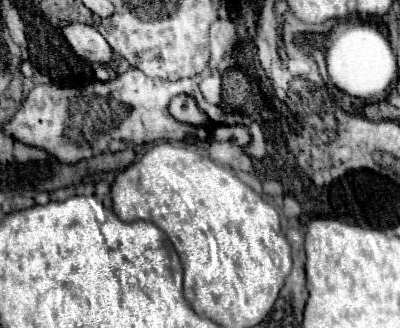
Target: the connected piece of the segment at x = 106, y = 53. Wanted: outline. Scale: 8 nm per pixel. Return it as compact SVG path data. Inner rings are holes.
M69 24L63 28L63 34L75 54L89 62L107 64L113 58L113 50L107 40L97 32L97 28L87 24Z

